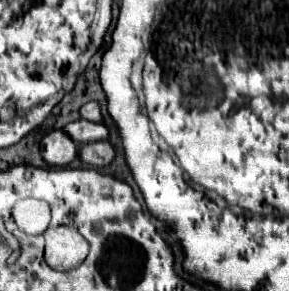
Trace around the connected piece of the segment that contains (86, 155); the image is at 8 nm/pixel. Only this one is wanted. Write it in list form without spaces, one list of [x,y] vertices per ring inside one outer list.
[[[105,140],[89,142],[89,144],[79,146],[79,160],[85,162],[85,164],[91,164],[91,166],[97,166],[97,168],[109,166],[113,156],[115,156],[113,146],[109,142],[105,142]]]

